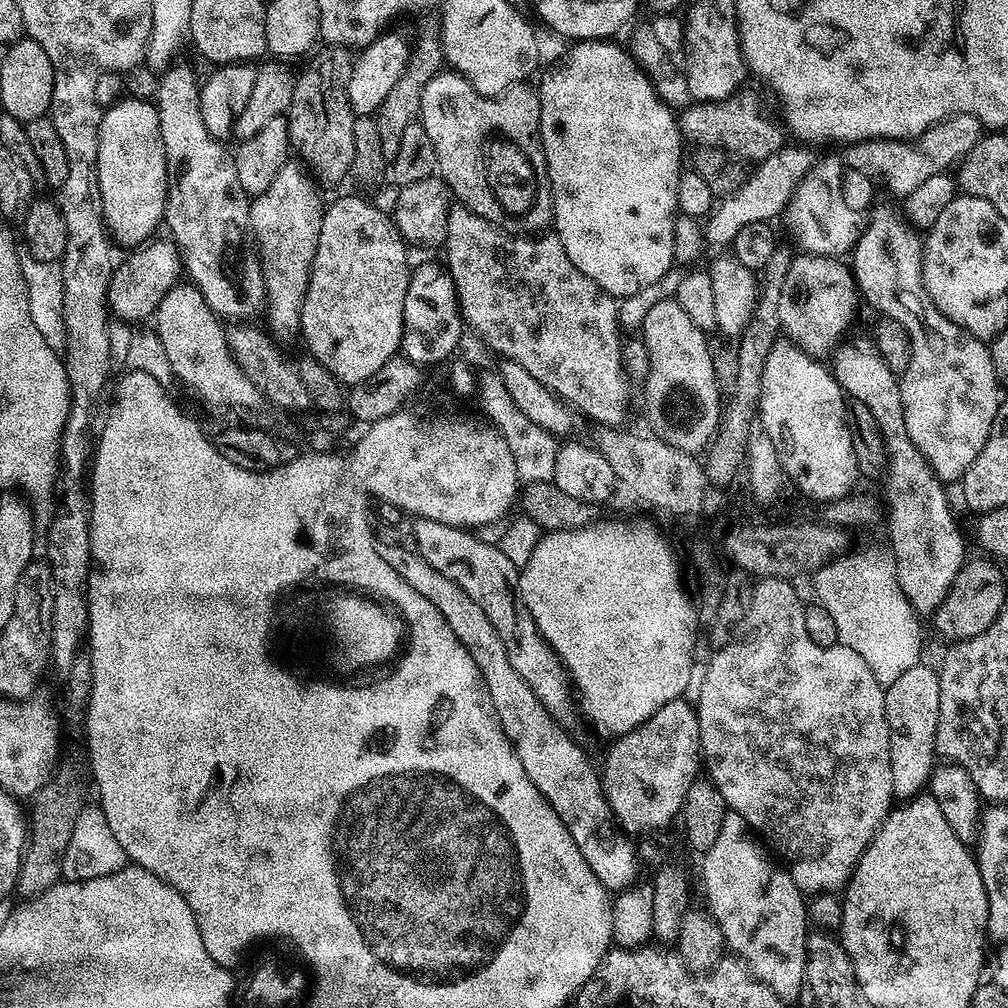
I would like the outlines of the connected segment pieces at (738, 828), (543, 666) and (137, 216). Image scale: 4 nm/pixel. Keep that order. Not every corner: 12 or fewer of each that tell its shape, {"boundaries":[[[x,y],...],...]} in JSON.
{"boundaries":[[[729,811],[703,853],[724,943],[781,994],[805,987],[805,897]],[[416,518],[415,551],[490,618],[545,708],[570,678],[495,543]],[[155,103],[101,115],[98,186],[117,245],[161,227],[168,167]]]}

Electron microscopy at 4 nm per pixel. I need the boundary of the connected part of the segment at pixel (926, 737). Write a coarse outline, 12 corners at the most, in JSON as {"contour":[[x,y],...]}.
{"contour":[[921,662],[886,685],[892,795],[925,791],[940,674]]}

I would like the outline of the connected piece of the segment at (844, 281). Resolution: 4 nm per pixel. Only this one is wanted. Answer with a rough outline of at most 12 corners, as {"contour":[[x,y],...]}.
{"contour":[[793,255],[783,335],[827,357],[856,312],[847,263]]}

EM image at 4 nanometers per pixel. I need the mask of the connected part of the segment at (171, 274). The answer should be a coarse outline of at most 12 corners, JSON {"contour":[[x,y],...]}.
{"contour":[[168,238],[137,247],[108,283],[111,315],[155,317],[181,279]]}

